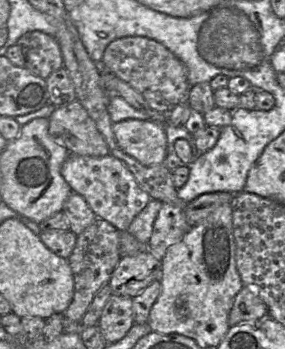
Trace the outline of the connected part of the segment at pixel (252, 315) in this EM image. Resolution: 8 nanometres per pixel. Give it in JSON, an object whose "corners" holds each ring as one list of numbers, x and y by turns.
{"corners":[[244,285,234,299,229,313,230,327,246,321,258,321,268,316,268,307,259,297,256,286]]}

